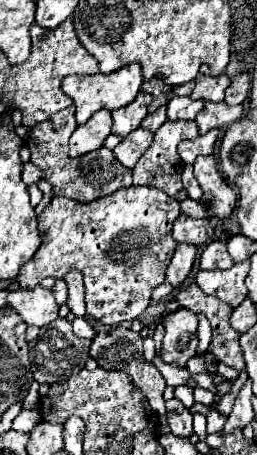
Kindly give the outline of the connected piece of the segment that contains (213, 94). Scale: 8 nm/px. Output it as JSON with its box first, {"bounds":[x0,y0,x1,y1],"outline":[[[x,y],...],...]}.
{"bounds":[191,67,231,103],"outline":[[[203,67],[203,71],[195,79],[195,89],[193,89],[191,97],[219,103],[219,101],[223,101],[225,89],[229,87],[229,83],[231,83],[231,79],[225,73],[213,77],[213,75],[209,75],[209,69]]]}

